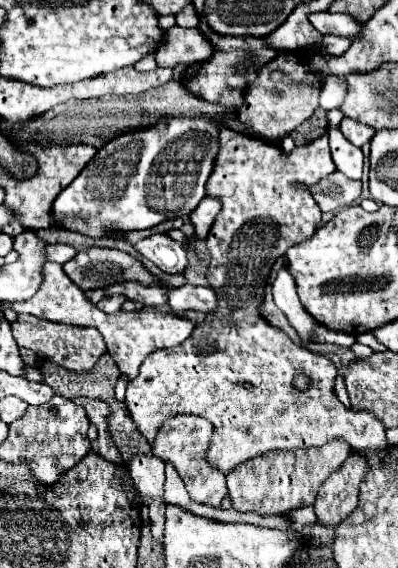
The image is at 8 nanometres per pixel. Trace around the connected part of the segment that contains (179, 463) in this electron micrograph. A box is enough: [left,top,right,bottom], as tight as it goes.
[152,414,228,506]

